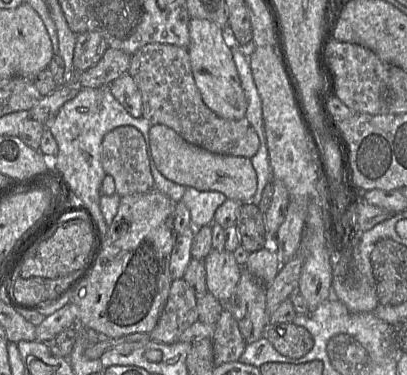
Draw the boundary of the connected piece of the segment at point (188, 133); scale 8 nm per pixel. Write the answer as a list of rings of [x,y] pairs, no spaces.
[[[147,44],[131,56],[128,74],[142,96],[142,117],[151,125],[166,125],[188,143],[213,154],[249,159],[256,154],[259,137],[246,117],[239,120],[224,119],[204,103],[193,77],[187,48],[172,44]]]

